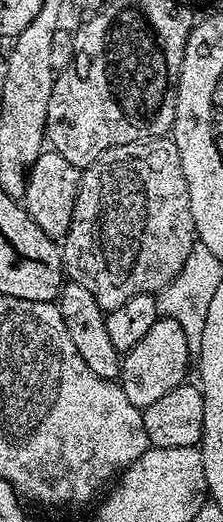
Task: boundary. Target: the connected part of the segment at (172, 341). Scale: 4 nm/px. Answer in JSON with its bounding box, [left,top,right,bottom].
[120,316,193,408]

